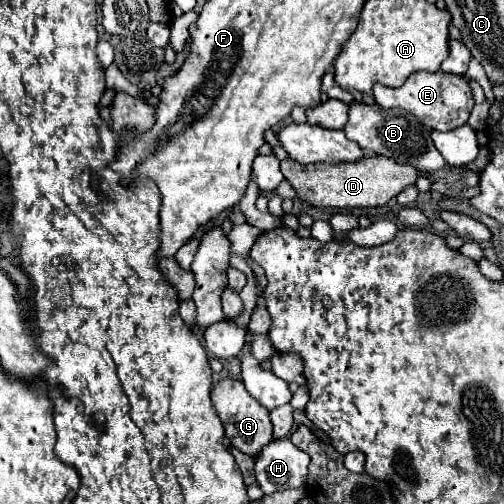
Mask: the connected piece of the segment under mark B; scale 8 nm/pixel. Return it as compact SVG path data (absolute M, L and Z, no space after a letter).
M353 101L349 105L349 121L343 131L351 141L357 141L363 149L375 151L377 155L385 155L403 165L413 165L421 173L433 173L447 165L443 155L433 145L431 131L427 127L423 127L413 115L409 115L401 109L385 111L379 105L367 105L367 103Z

